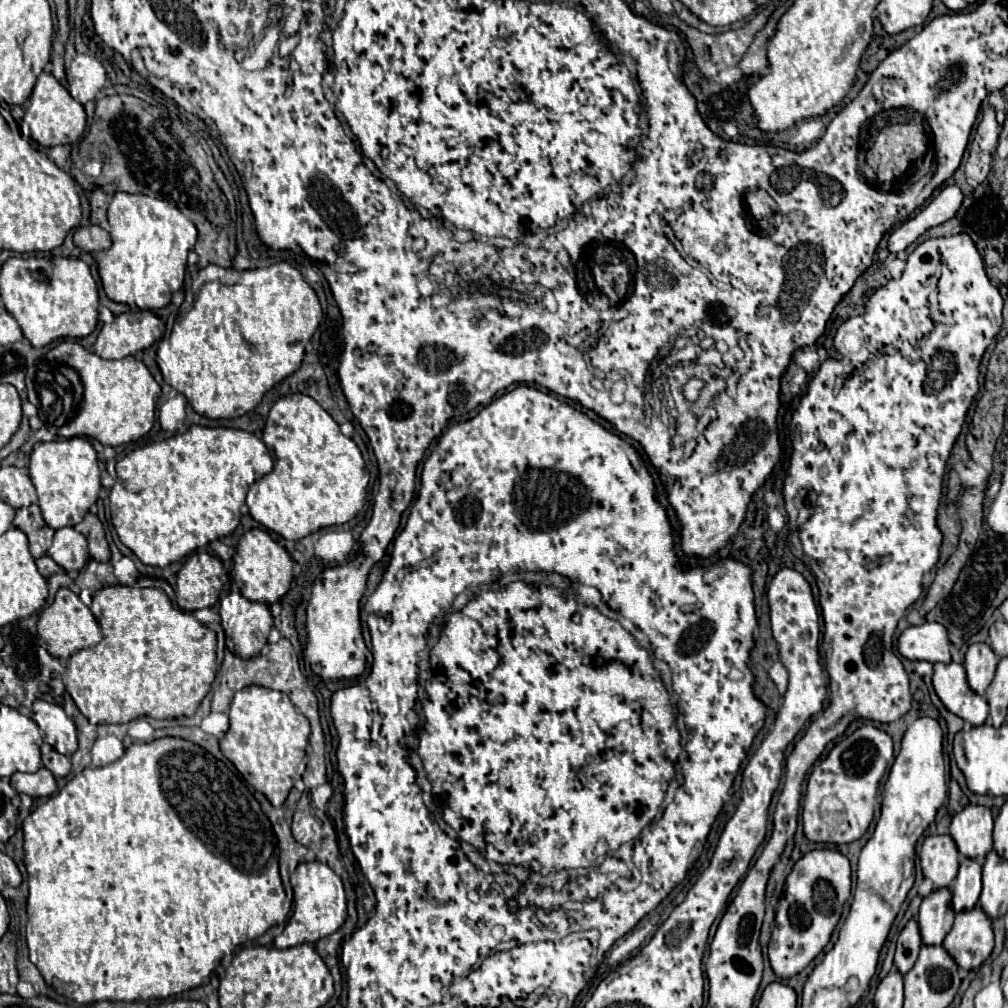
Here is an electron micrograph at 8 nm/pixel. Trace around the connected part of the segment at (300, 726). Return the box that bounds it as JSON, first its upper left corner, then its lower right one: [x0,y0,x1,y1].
[221,684,311,806]

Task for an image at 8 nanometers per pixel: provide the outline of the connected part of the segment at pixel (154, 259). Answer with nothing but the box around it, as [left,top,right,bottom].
[95,192,197,310]

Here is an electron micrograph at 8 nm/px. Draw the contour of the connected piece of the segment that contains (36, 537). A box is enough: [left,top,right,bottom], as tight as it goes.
[13,504,55,558]

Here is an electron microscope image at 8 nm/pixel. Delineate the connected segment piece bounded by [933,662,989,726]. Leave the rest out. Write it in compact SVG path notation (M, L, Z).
M935 664L933 688L951 714L963 718L971 726L985 724L989 706L983 696L969 688L965 668L961 664Z

